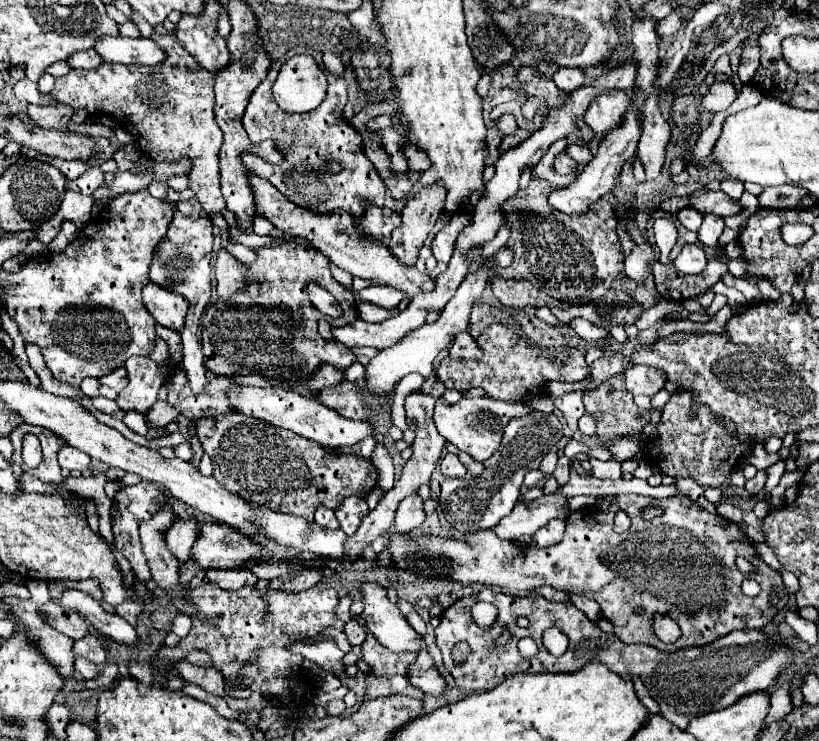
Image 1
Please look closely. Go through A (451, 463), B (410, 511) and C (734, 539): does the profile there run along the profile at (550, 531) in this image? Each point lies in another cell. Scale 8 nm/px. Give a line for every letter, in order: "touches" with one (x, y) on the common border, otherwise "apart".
A: apart
B: apart
C: touches (553, 544)

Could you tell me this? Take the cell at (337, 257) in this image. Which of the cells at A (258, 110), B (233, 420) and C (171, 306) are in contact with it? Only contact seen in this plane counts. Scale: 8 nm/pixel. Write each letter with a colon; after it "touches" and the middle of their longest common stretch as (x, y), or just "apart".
A: touches (307, 208)
B: apart
C: apart

